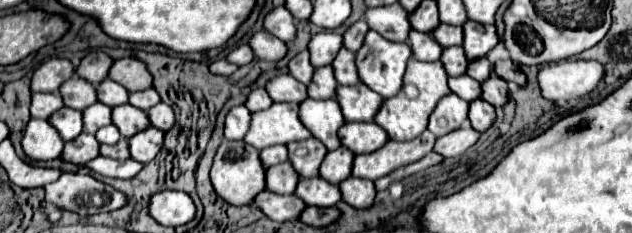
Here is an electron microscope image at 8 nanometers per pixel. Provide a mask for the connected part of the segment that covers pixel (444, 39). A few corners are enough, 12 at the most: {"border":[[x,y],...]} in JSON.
{"border":[[437,26],[431,32],[437,44],[461,46],[461,26]]}

